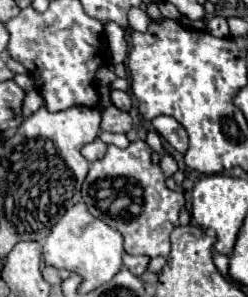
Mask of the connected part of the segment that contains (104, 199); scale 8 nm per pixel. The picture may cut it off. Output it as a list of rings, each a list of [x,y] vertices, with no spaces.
[[[143,140],[131,142],[123,150],[109,146],[105,158],[89,166],[89,174],[83,182],[83,202],[93,216],[123,236],[127,254],[167,258],[169,234],[179,226],[179,212],[185,206],[185,198],[181,192],[173,192],[165,186],[161,168],[151,164],[151,154],[153,150]]]

